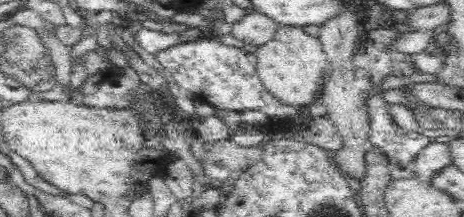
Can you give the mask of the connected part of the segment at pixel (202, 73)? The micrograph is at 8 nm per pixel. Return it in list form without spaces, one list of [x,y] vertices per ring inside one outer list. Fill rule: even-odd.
[[[206,35],[201,40],[171,46],[159,51],[155,57],[169,70],[181,91],[213,108],[239,114],[246,110],[261,111],[271,119],[293,119],[303,113],[303,107],[287,106],[265,88],[257,73],[256,56],[253,53],[219,44],[211,36]]]

